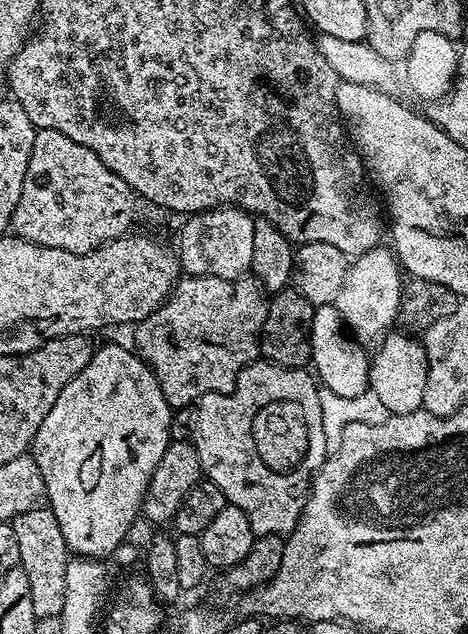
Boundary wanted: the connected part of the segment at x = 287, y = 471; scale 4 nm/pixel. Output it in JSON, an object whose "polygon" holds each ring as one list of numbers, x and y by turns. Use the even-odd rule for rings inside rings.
{"polygon":[[249,364,244,367,241,374,236,377,236,386,227,394,204,394,198,400,196,410,196,437,194,443,198,456,201,458,201,468,206,475,207,481,218,484,222,492,228,497,229,503,242,512,246,512,246,520,250,520,250,528,256,535,279,534,287,536,292,533,292,529,298,524,300,513,304,510,304,502,308,498,310,483,316,476,317,470,328,457,330,451,326,448,326,432,322,428,322,408,320,407,320,390,314,381,313,375,304,368,285,368,271,364,260,364,256,366]]}

